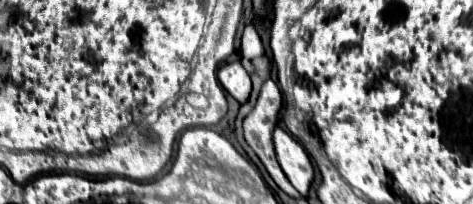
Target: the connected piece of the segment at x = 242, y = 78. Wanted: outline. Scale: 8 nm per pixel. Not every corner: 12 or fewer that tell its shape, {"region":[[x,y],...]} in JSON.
{"region":[[240,60],[224,64],[218,80],[240,104],[252,82]]}

